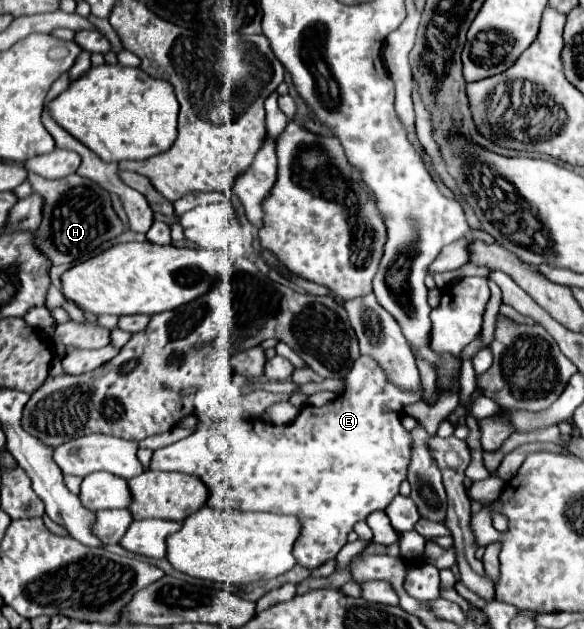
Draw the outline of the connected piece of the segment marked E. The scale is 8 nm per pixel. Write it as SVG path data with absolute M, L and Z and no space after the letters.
M360 355L346 375L346 389L334 401L326 403L326 409L306 405L290 425L270 425L258 419L200 423L186 439L154 451L150 469L180 471L200 477L210 489L208 507L214 509L234 507L242 511L296 515L302 523L302 535L294 545L294 557L298 565L316 569L336 557L358 521L364 521L372 511L386 509L398 495L398 487L408 473L412 451L410 431L400 423L404 415L402 407L420 401L422 395L422 387L418 391L406 391L394 385L374 357Z

